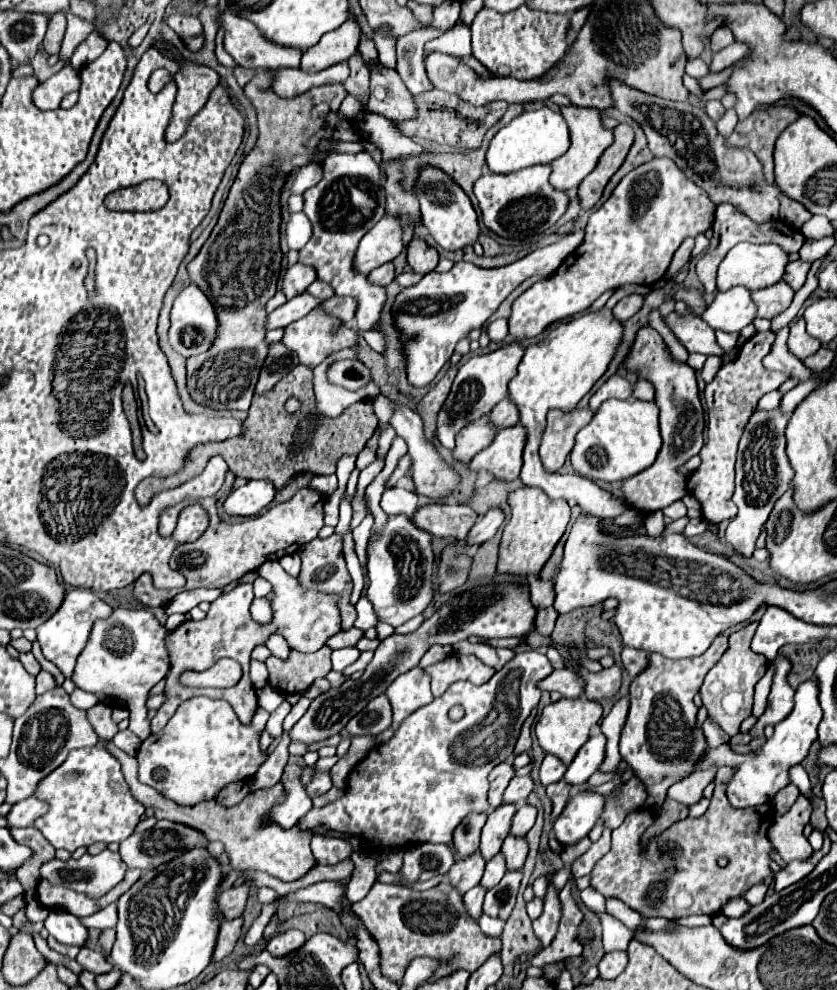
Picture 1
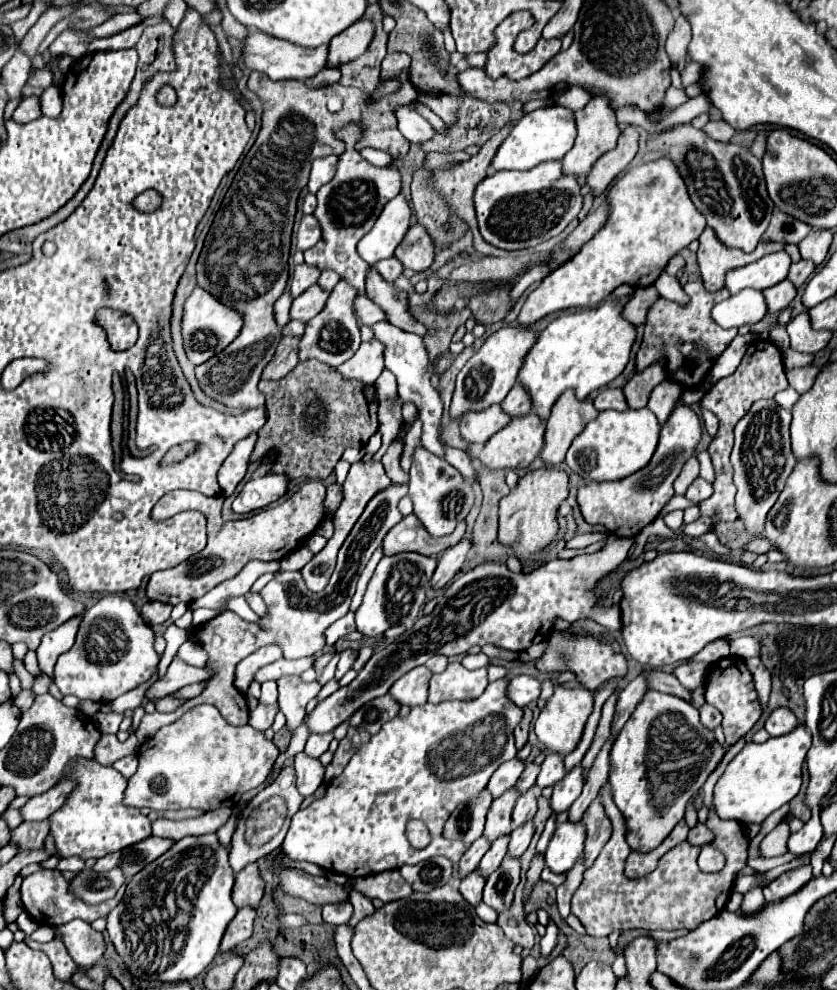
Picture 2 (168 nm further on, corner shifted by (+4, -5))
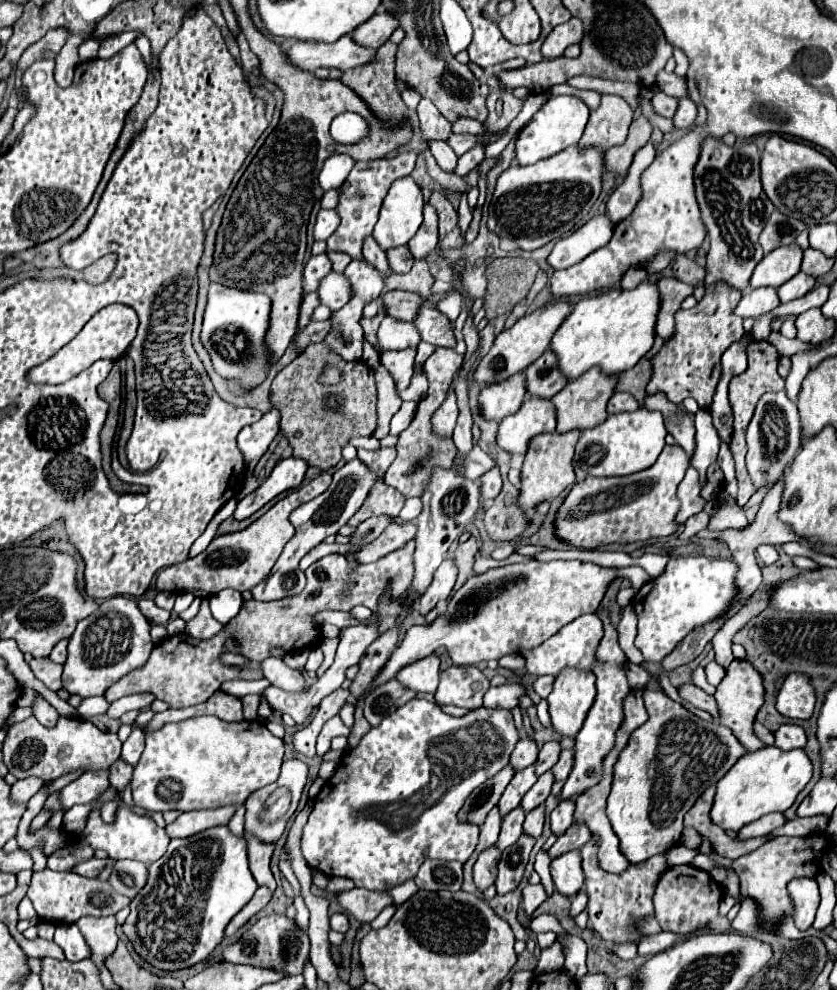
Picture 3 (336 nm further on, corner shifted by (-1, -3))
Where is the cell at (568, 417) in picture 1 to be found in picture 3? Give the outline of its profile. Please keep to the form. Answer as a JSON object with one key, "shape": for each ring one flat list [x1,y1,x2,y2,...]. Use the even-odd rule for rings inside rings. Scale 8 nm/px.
{"shape":[[591,367,585,375,577,377,577,381,567,383,551,401,557,407,557,431,565,433,571,429,591,429,607,419,607,401,611,399,617,385,617,375,601,375,597,367]]}

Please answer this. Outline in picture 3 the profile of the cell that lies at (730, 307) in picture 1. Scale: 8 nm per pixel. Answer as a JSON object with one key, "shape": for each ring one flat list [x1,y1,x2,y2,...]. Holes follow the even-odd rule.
{"shape":[[759,287,759,289,747,289,745,295,741,297,735,315,739,317,753,317,757,319,759,315,769,313,771,309,775,309,779,305,779,297,777,297,777,289,775,287]]}

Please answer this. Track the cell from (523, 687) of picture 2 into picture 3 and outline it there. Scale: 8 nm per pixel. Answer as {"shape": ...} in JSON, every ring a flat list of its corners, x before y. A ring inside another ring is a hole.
{"shape":[[519,683,489,687,489,691,483,697,483,707,485,709,513,709,517,707,521,695,525,695,525,689]]}

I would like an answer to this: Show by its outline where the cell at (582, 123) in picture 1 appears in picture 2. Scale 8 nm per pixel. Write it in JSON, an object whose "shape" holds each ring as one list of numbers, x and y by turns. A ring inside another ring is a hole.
{"shape":[[592,97,584,109,574,113,574,119,576,119,578,137,576,137,574,147,562,159,562,171,564,171,564,175,574,175,576,179,584,179,590,173,596,159,602,157,606,151,616,147,620,131,618,131,614,111,608,107,608,101,604,97]]}

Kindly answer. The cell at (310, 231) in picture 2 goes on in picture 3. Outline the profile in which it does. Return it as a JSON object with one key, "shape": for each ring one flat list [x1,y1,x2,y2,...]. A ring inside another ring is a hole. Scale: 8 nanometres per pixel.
{"shape":[[321,209,317,215,317,223,315,223,315,239,329,239,333,235,333,231,339,227,341,219,337,215,337,209]]}

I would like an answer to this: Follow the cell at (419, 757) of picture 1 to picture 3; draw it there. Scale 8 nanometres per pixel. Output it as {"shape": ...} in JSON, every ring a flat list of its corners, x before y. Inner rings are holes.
{"shape":[[413,697,387,715,377,727,371,727,359,745,341,757,337,771,317,795,301,839,307,865,327,877,347,877,355,887,389,891,413,879,425,857,457,859,465,863,475,851,480,829,468,821,459,821,457,813,473,789,509,763,517,741,519,733,511,713,505,709,487,711,479,707,465,717,451,717,445,715,439,705]]}

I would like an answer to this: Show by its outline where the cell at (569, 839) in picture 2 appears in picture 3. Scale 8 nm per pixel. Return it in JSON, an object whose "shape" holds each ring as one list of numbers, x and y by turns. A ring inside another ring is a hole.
{"shape":[[569,851,569,853,553,859,551,861,551,877,553,877,555,889,561,895,573,897,575,893,579,893,585,883,579,851]]}

